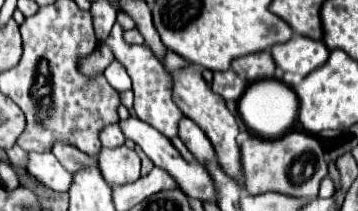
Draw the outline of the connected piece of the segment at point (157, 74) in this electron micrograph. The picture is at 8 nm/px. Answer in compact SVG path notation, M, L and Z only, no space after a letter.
M115 21L109 39L105 41L111 49L117 61L123 63L123 67L127 69L131 81L133 81L133 93L135 93L135 115L157 127L157 131L161 131L165 137L175 137L177 135L177 123L183 117L183 113L179 111L179 107L173 103L171 99L171 81L167 81L167 71L163 69L163 65L157 61L157 57L153 55L153 51L147 45L127 45L123 41L123 27Z

